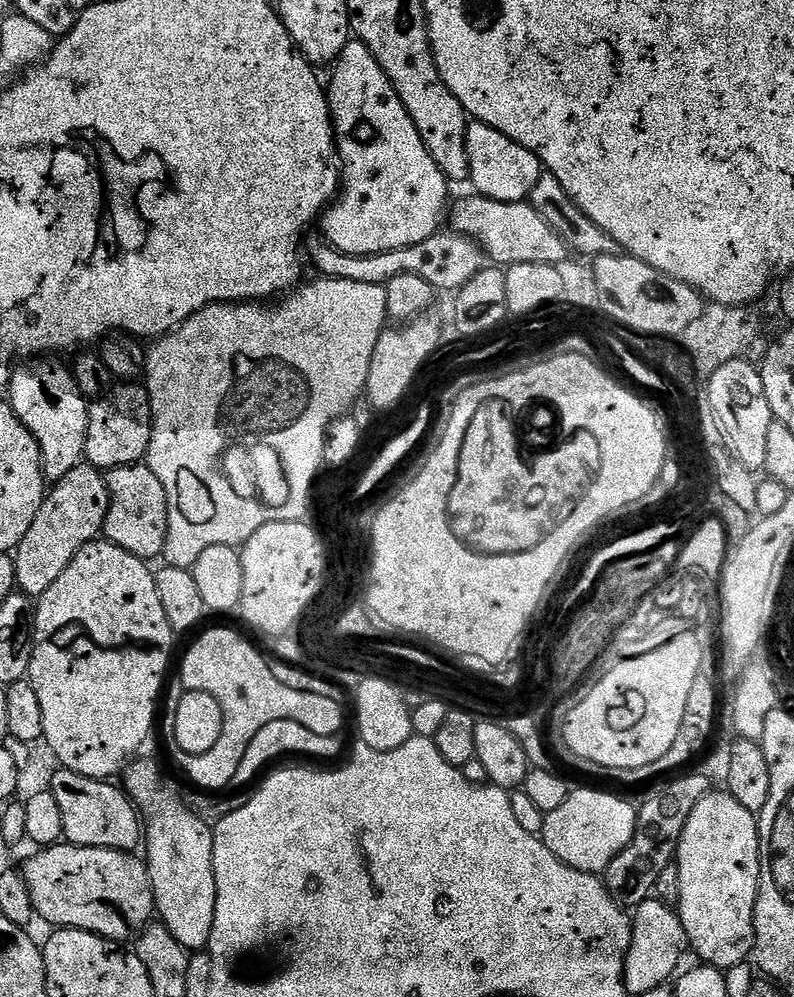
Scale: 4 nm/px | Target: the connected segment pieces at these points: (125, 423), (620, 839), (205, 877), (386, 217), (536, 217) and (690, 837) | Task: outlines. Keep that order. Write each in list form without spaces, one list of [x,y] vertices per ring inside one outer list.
[[[136,382],[121,383],[88,405],[84,460],[101,470],[139,464],[147,457],[151,437],[152,400],[148,397],[147,387]]]
[[[580,788],[569,791],[566,802],[558,810],[546,813],[522,790],[510,795],[510,807],[514,809],[514,818],[526,834],[540,836],[544,845],[566,866],[593,874],[603,873],[612,859],[632,841],[636,829],[637,809],[631,808],[620,796],[611,796],[608,792],[595,792],[592,788]]]
[[[139,760],[127,769],[126,791],[146,817],[146,863],[156,899],[155,915],[185,950],[200,954],[207,949],[214,926],[216,883],[213,829],[209,825],[207,828],[186,805],[163,796],[155,766],[148,760]]]
[[[349,39],[332,70],[332,81],[327,81],[326,91],[332,128],[336,131],[336,150],[342,169],[342,183],[338,199],[323,217],[323,239],[339,252],[355,256],[382,254],[426,242],[426,238],[441,231],[443,224],[440,223],[443,220],[445,223],[446,213],[450,208],[450,181],[442,174],[442,170],[438,170],[438,162],[430,158],[430,150],[426,150],[406,106],[402,106],[402,98],[398,98],[390,78],[386,78],[382,66],[378,66],[374,54],[370,54],[370,50],[361,40]]]
[[[472,194],[469,200],[453,207],[450,212],[450,224],[455,231],[469,236],[479,244],[485,257],[493,265],[507,266],[522,262],[538,262],[539,264],[555,264],[564,266],[570,257],[570,250],[550,226],[538,210],[534,210],[531,202],[498,202],[494,198],[486,198]]]
[[[709,791],[694,806],[694,810],[690,810],[676,847],[674,863],[678,870],[678,911],[687,947],[693,948],[704,959],[701,961],[713,968],[727,970],[741,967],[744,959],[747,956],[749,959],[754,952],[752,919],[760,885],[760,825],[757,817],[746,810],[746,806],[734,802],[728,791]]]

